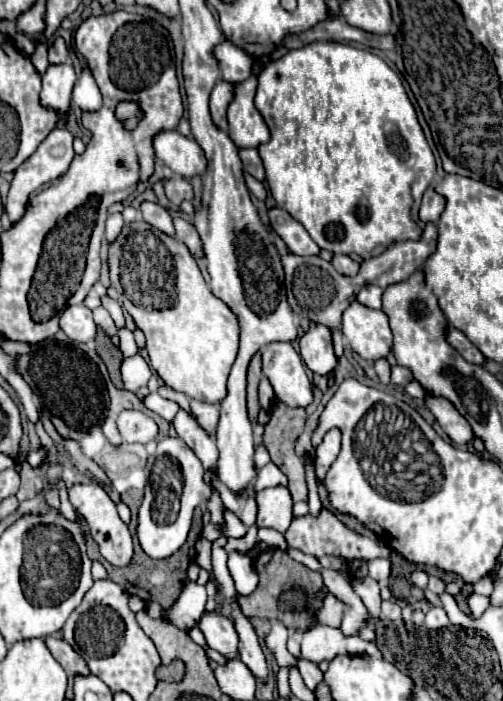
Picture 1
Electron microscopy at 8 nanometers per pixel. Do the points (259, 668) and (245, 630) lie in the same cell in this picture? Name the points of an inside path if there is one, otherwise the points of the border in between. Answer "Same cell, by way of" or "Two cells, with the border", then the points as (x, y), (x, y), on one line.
Same cell, by way of (254, 649)

